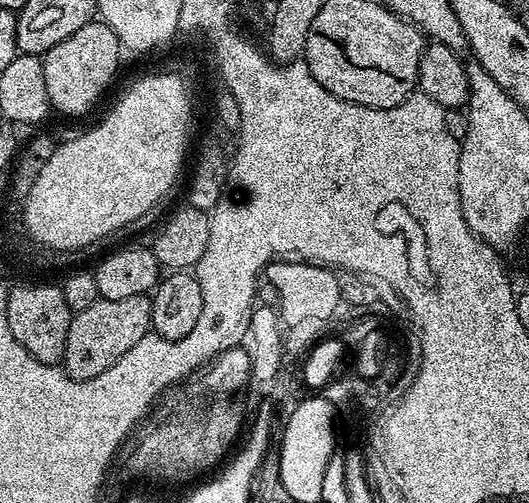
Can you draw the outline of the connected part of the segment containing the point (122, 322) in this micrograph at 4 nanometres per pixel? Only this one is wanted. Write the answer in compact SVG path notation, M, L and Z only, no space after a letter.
M150 295L134 296L133 298L117 298L116 300L104 300L100 298L88 306L86 310L74 313L69 326L69 338L65 338L65 354L61 361L62 367L68 376L74 380L88 380L97 378L97 374L105 374L125 350L137 346L141 338L145 338L151 332L151 298Z

